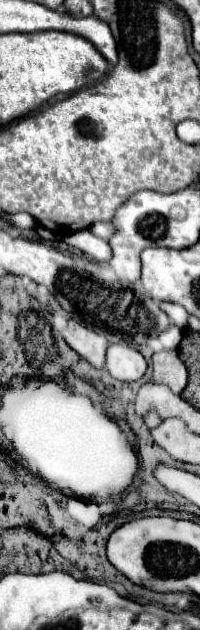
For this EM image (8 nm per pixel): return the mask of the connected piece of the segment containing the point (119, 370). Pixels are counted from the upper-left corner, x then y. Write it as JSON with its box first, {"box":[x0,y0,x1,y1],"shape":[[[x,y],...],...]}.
{"box":[107,343,147,381],"shape":[[[115,343],[107,349],[107,371],[119,381],[137,381],[147,371],[145,357],[129,343]]]}

